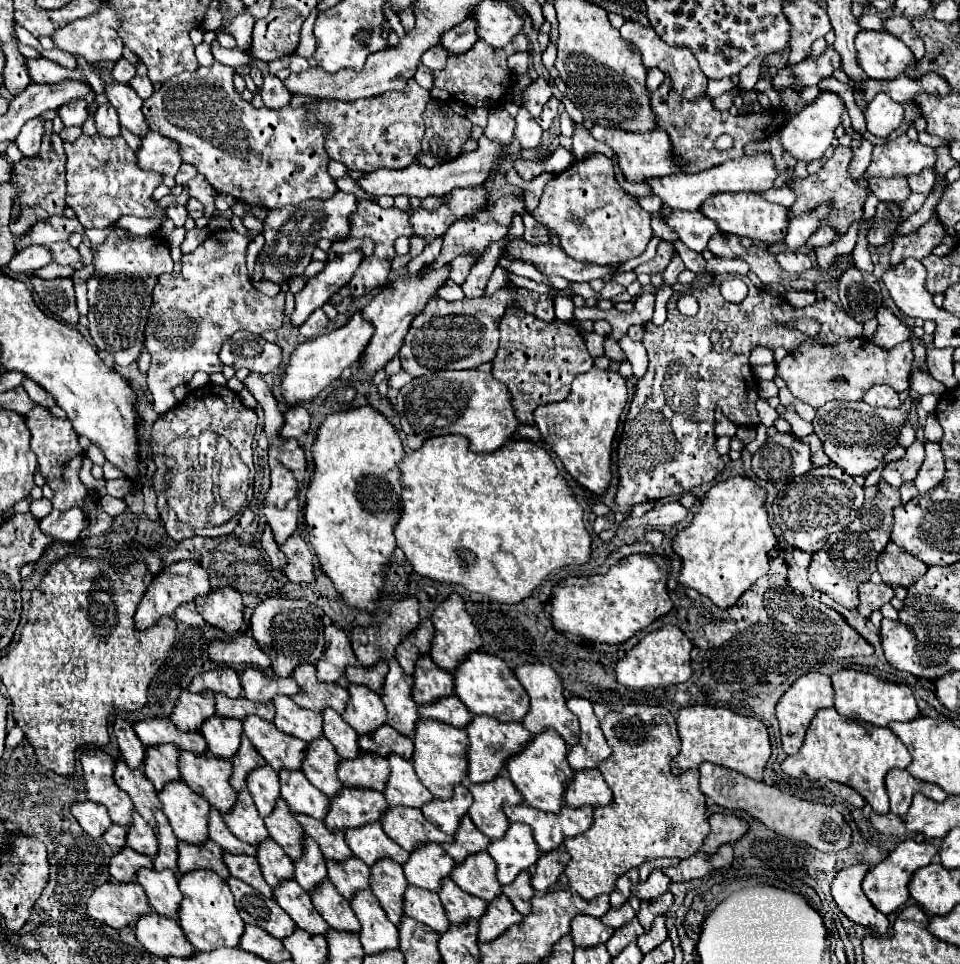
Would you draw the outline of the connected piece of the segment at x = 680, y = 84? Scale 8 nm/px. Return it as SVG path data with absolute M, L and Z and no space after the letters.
M626 21L622 27L620 27L620 35L634 43L638 53L642 55L644 59L644 67L646 71L650 69L660 69L662 73L666 73L670 77L670 87L680 95L684 97L686 101L692 101L692 99L698 99L698 97L704 97L706 95L706 85L708 85L708 78L702 75L702 71L696 61L696 57L688 51L688 49L680 49L680 47L670 47L666 45L660 37L656 37L654 29L652 27L646 27L646 25L640 25L636 21Z

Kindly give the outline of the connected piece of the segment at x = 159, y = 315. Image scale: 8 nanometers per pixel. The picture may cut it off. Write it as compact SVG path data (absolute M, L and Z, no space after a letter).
M236 231L214 233L182 257L180 273L160 275L154 287L154 303L148 311L148 329L144 329L144 349L152 357L148 387L158 415L176 407L174 389L190 383L196 371L208 375L222 371L218 353L232 333L246 329L260 335L262 331L282 327L284 293L280 291L276 297L260 293L246 271L246 249L250 241L254 241L252 235L240 235Z

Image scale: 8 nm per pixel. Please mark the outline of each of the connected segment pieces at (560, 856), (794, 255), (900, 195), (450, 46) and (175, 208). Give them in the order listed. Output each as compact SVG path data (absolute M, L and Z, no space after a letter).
M556 849L552 853L546 853L538 859L536 867L534 867L534 875L532 875L532 887L540 893L544 893L550 885L554 885L558 881L558 877L564 873L566 865L570 861L570 855L566 853L566 849Z
M782 251L776 255L776 259L790 273L804 273L808 271L808 267L812 267L810 257L802 251Z
M894 177L894 179L872 179L870 181L872 193L884 201L884 203L898 203L902 205L910 197L910 189L906 183L906 177Z
M472 19L462 21L460 25L454 25L452 29L444 31L440 37L440 45L448 49L450 55L460 55L466 53L474 43L478 41L476 35L476 23Z
M172 203L172 205L168 205L166 215L168 215L168 217L174 221L174 223L176 223L176 227L182 227L182 225L184 225L184 221L186 221L188 211L186 211L186 207L184 207L184 205Z

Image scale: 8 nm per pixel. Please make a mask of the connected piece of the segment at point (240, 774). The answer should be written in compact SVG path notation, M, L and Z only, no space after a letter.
M242 735L242 745L236 753L236 757L232 759L232 777L230 777L230 785L240 791L246 789L246 777L250 771L264 767L266 761L262 759L262 755L254 749L254 745L248 741L246 735Z

